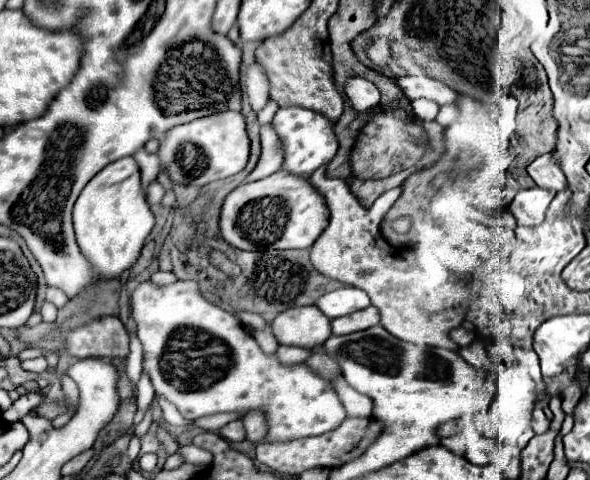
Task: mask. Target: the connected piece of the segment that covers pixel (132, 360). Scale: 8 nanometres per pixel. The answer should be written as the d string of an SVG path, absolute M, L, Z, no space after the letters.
M135 330L129 331L130 351L127 357L126 373L134 387L133 396L137 399L137 384L141 377L143 351Z

